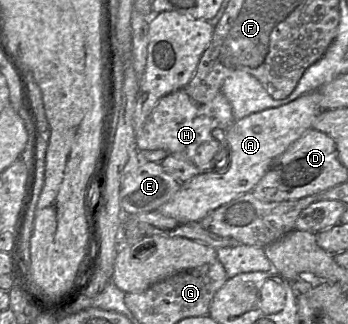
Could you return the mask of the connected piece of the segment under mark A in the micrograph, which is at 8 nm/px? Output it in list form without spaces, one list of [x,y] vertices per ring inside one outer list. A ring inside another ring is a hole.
[[[319,90],[304,94],[297,99],[276,107],[252,113],[235,121],[226,131],[228,147],[221,152],[214,170],[198,174],[183,182],[178,192],[157,211],[181,222],[200,221],[210,212],[229,203],[240,195],[251,192],[271,167],[273,161],[288,147],[312,128],[315,117],[322,111]]]

